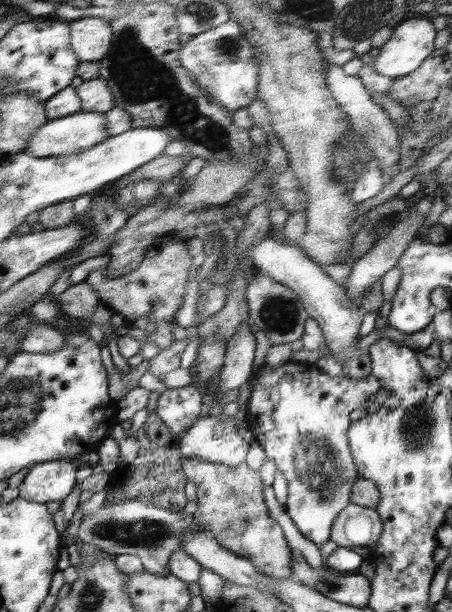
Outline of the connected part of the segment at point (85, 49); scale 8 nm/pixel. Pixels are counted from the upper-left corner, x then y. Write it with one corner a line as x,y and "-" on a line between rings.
83,17
71,24
71,43
79,59
100,62
109,53
114,41
111,24
100,17

